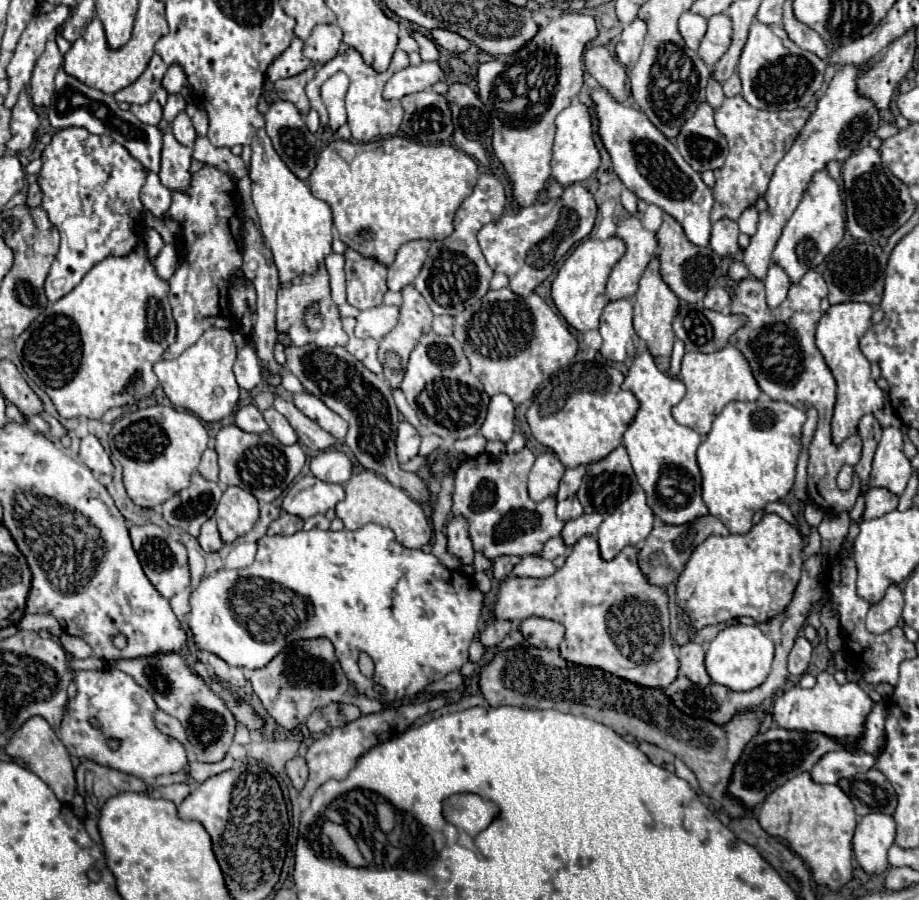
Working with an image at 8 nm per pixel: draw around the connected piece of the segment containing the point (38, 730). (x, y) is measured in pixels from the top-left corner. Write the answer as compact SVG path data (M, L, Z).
M35 716L31 720L27 720L27 724L23 724L23 728L13 736L13 740L5 746L7 756L11 758L19 758L21 762L27 764L27 768L37 774L53 792L55 796L65 802L71 804L73 796L75 796L75 772L73 772L73 764L69 758L67 748L63 748L61 740L57 738L57 734L51 730L51 726L47 724L47 720Z

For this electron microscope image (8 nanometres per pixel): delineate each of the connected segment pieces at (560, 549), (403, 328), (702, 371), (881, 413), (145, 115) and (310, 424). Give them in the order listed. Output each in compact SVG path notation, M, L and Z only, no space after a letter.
M555 536L555 538L551 538L551 540L545 544L541 556L547 558L547 560L553 560L553 558L557 558L557 556L565 556L567 550L569 550L569 548L565 546L563 538L561 538L561 536Z
M405 286L401 290L403 294L403 304L401 304L401 314L399 314L399 322L397 326L379 342L379 362L383 364L383 372L385 372L385 378L389 380L391 388L399 388L399 382L403 378L403 372L405 372L405 366L407 366L407 360L409 360L409 354L411 354L411 348L415 348L417 340L421 334L429 332L431 328L431 320L433 320L433 312L431 308L427 306L425 298L421 296L421 292L417 292L413 286Z
M727 346L719 352L713 354L703 354L703 352L687 352L683 356L681 364L681 380L687 386L685 398L673 406L673 418L689 426L691 430L699 434L707 434L711 430L713 418L733 400L757 400L761 394L761 388L751 372L749 362L737 350L735 346Z
M885 406L885 408L877 410L877 412L873 412L873 416L879 420L881 428L887 428L887 426L899 428L899 426L901 426L901 420L899 420L899 416L895 414L895 410L893 410L891 406Z
M153 98L147 104L131 104L131 112L145 124L157 126L161 122L161 104Z
M275 396L273 408L277 412L281 412L287 422L293 426L293 430L299 436L299 442L305 444L311 450L327 450L335 444L335 438L327 432L323 432L313 420L309 420L301 410L297 410L297 406L289 400L283 400L281 396Z

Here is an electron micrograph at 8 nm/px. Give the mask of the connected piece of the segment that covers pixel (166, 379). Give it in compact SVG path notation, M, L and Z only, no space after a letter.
M211 328L197 340L197 344L187 348L179 358L157 362L155 374L173 406L191 410L205 422L219 422L225 416L233 414L239 400L241 388L233 374L235 356L237 348L233 344L231 332Z

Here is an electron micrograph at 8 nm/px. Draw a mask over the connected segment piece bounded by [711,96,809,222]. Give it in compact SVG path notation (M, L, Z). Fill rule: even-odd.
M733 96L723 100L723 104L715 110L715 124L719 132L727 138L729 154L723 168L715 172L717 182L713 188L715 204L711 208L711 222L717 222L721 218L729 218L737 222L745 208L753 206L759 198L765 196L775 164L787 154L787 148L791 148L795 136L799 134L807 118L809 118L807 108L795 108L789 112L787 110L769 112L749 106L743 100L743 96Z

